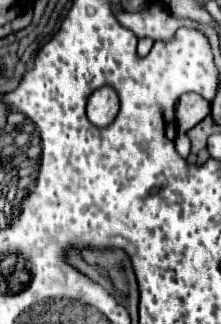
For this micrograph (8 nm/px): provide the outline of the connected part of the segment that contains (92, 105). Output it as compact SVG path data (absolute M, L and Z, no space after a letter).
M102 87L98 91L94 91L88 99L88 119L90 123L94 123L96 127L108 127L116 115L118 115L118 95L114 89L110 87Z

